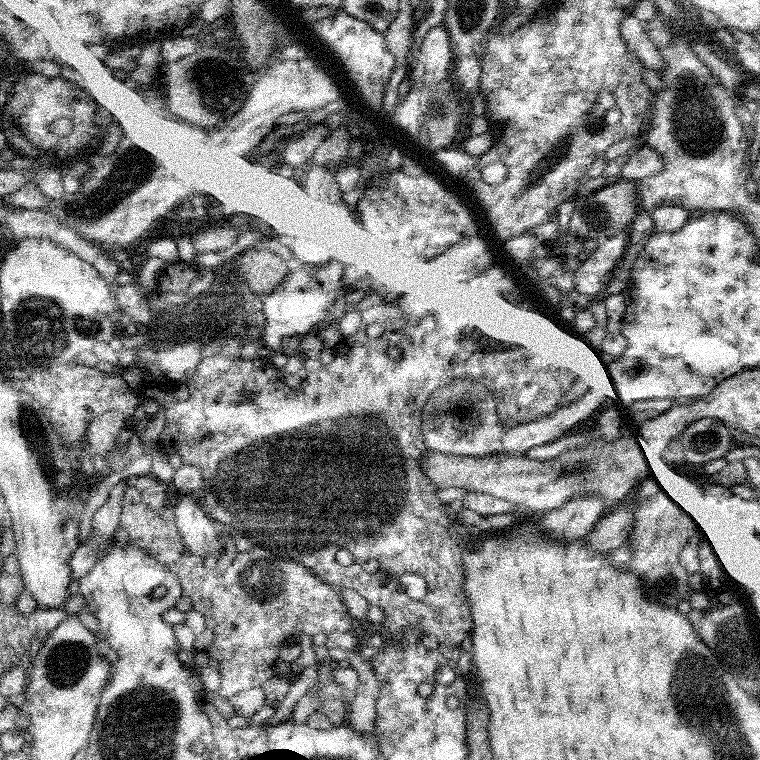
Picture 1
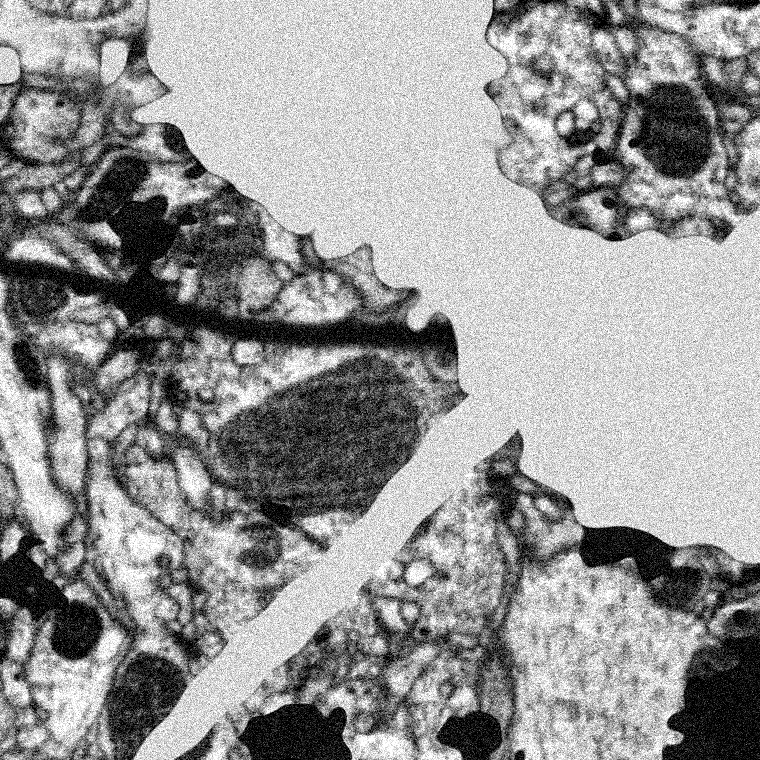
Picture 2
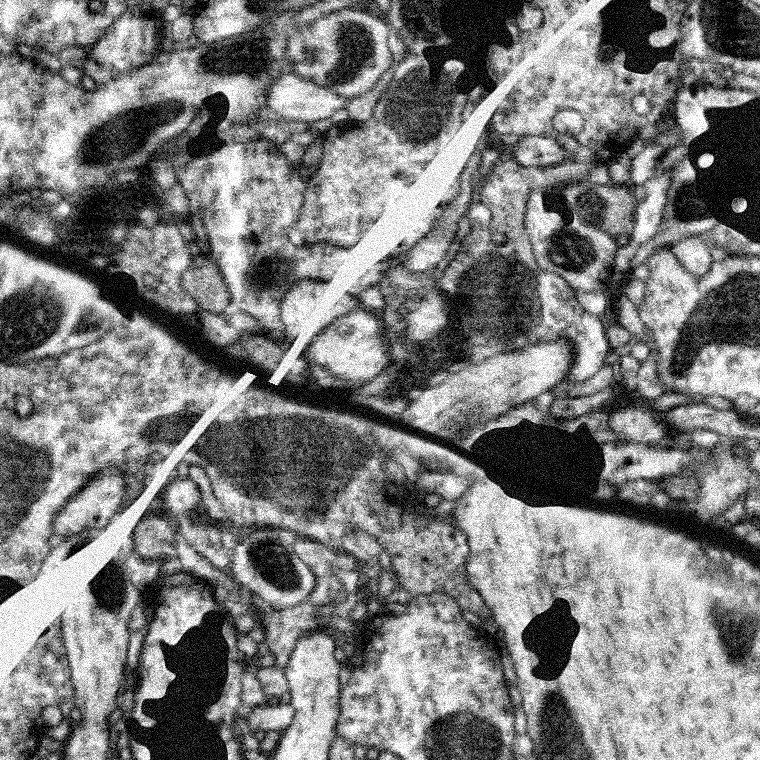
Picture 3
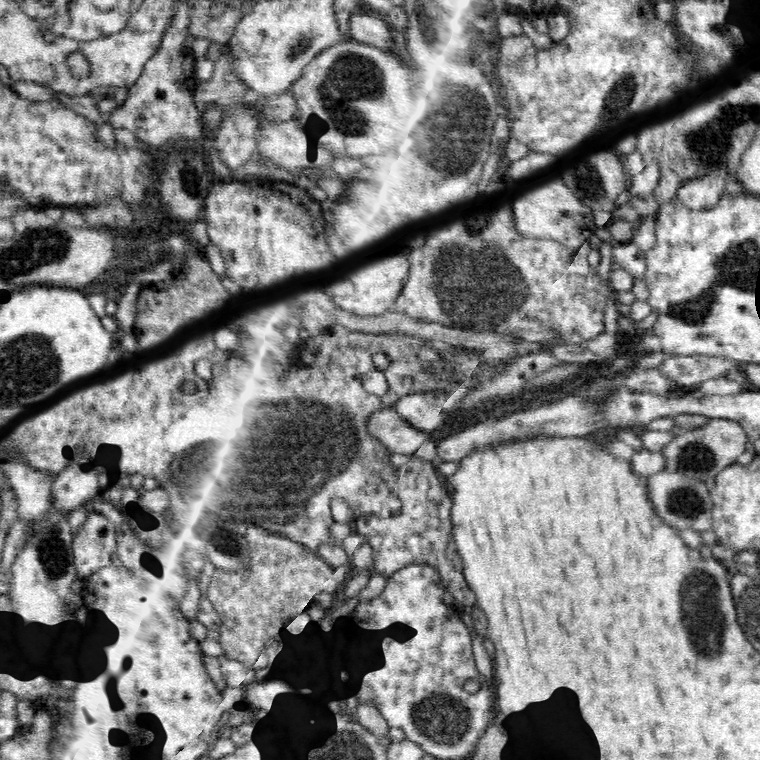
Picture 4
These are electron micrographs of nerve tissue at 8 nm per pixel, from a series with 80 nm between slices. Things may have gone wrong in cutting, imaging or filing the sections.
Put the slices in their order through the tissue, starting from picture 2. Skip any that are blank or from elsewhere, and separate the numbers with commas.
2, 1, 4, 3

